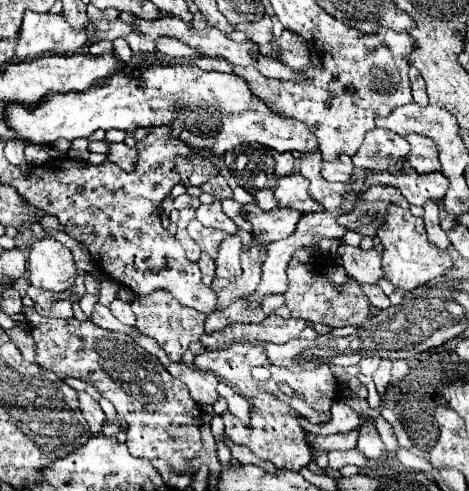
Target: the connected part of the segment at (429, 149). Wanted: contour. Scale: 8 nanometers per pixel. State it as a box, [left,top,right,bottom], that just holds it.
[405,134,441,172]

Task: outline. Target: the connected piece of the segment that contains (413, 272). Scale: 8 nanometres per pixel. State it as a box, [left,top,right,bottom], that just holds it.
[377,204,453,292]

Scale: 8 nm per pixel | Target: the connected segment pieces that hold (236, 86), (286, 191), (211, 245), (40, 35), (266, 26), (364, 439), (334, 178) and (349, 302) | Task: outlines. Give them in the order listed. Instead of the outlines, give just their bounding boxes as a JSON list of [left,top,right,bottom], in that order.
[[5,64,317,156],[275,172,323,212],[187,220,227,258],[15,11,87,58],[243,16,275,54],[357,430,385,460],[321,156,353,182],[283,259,371,328]]

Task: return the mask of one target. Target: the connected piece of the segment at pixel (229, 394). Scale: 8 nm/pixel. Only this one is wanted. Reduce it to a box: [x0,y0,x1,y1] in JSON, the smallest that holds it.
[217,382,251,422]

